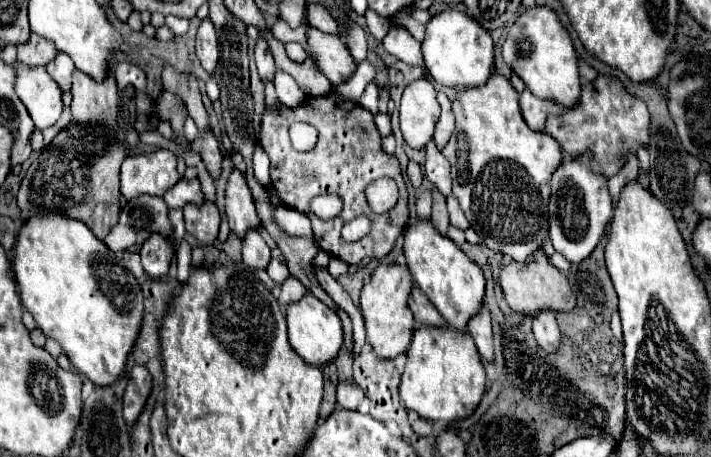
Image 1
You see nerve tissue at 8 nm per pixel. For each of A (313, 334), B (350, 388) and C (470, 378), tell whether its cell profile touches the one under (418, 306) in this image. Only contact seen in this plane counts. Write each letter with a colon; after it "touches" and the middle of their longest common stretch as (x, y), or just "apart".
A: apart
B: apart
C: touches (431, 325)

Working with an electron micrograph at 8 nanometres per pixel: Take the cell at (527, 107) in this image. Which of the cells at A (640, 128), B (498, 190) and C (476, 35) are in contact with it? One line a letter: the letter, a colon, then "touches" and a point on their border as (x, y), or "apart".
A: touches (552, 114)
B: touches (523, 118)
C: apart

